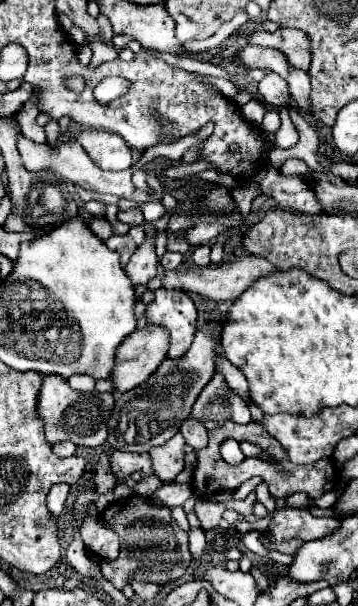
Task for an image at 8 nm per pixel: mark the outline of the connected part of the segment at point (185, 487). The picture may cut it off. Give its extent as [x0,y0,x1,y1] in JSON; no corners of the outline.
[155,484,193,506]

